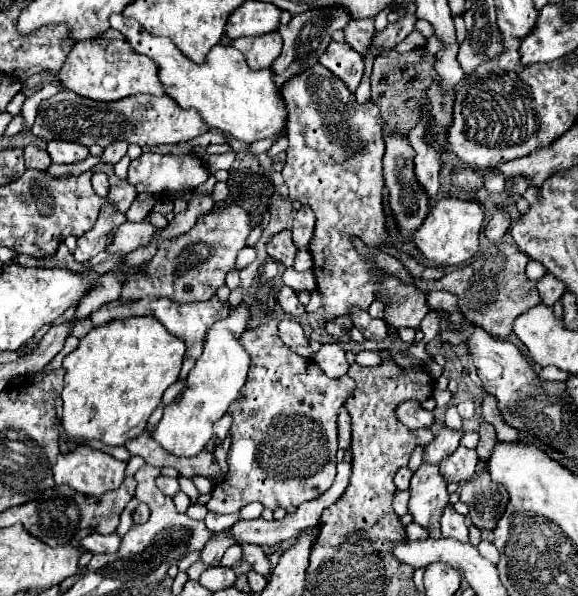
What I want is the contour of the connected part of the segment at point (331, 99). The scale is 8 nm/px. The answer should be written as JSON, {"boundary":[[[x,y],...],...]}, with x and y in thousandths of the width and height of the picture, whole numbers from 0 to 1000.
{"boundary":[[[555,107],[490,138],[486,158],[500,178],[500,248],[486,292],[500,312],[500,332],[535,342],[548,366],[535,423],[542,426],[542,460],[548,466],[548,483],[559,493],[562,520],[573,530],[593,530],[604,513],[625,513],[635,520],[649,503],[652,483],[645,480],[645,456],[656,453],[618,433],[607,396],[621,396],[635,413],[687,426],[718,466],[758,470],[766,465],[770,458],[761,448],[732,446],[670,409],[659,342],[659,265],[666,258],[666,242],[652,178],[642,171],[618,178],[614,158],[604,158],[597,141]]]}

